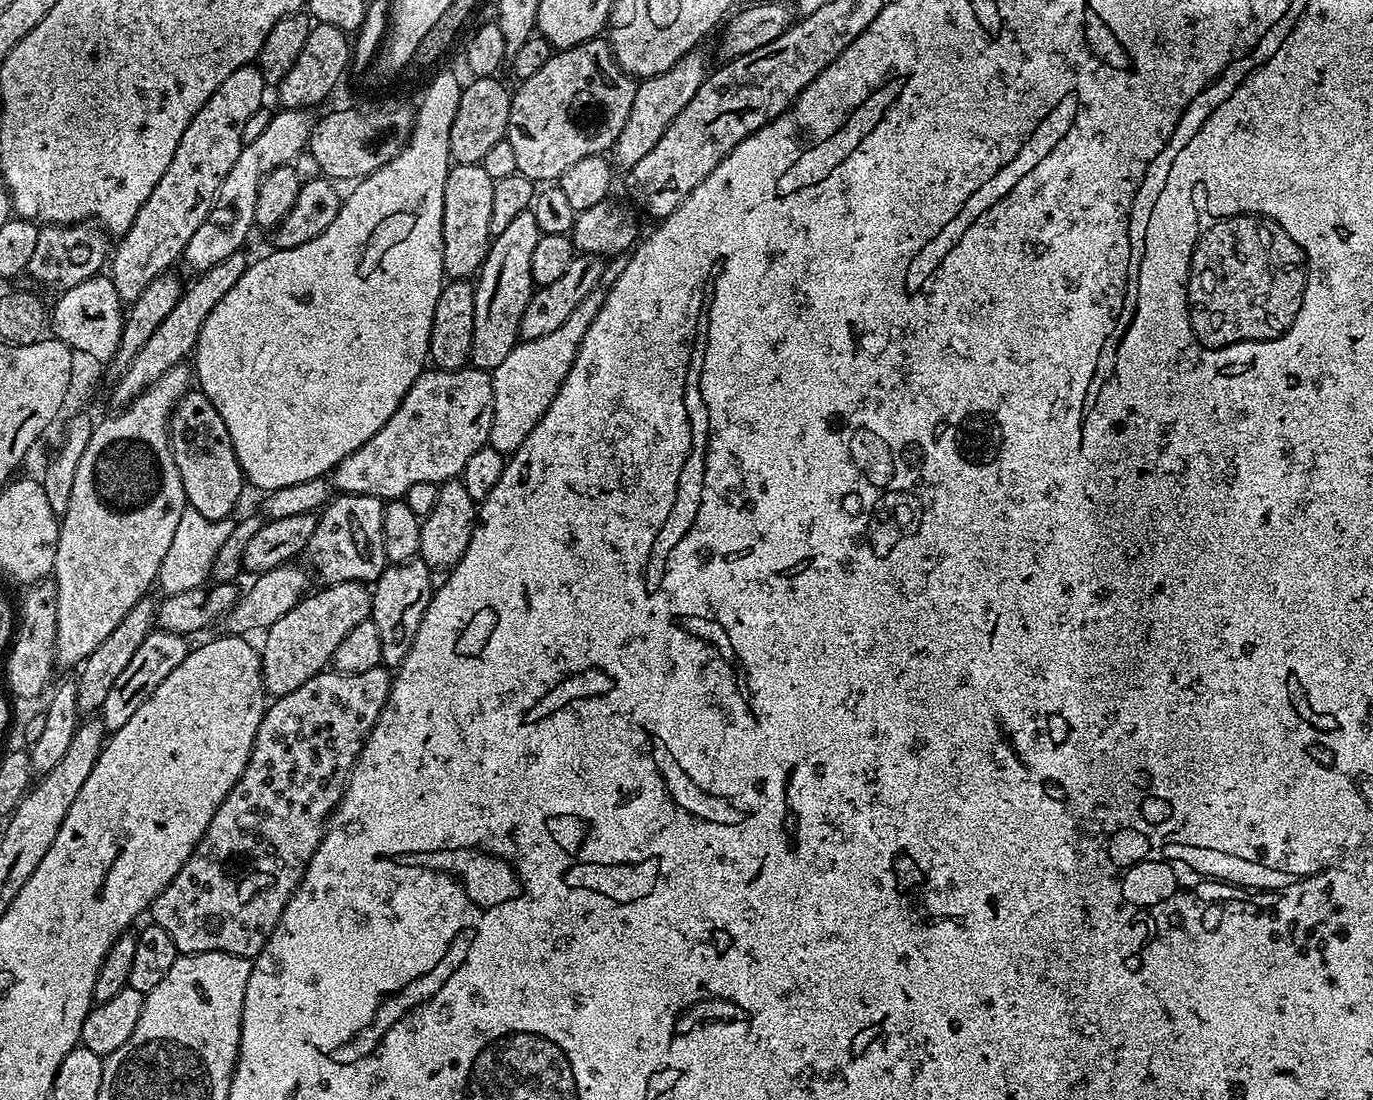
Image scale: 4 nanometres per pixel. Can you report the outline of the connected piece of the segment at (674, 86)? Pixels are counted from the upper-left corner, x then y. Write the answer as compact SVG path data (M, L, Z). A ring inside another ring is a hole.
M693 50L687 52L682 58L678 58L678 62L674 66L670 66L670 70L657 76L641 79L637 83L634 106L630 106L630 114L626 118L626 124L622 126L622 132L618 134L614 145L614 153L616 152L614 164L617 169L627 170L634 167L641 158L646 158L646 154L650 154L650 150L654 150L658 138L662 138L662 134L666 134L666 130L674 122L674 118L678 118L678 114L682 114L682 110L686 110L690 98L694 98L694 94L698 94L704 77L709 75L709 72L710 67L708 68L707 58L700 53L700 50Z

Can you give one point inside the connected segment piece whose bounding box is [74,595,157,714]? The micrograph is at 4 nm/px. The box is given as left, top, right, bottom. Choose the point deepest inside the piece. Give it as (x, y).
(98, 672)

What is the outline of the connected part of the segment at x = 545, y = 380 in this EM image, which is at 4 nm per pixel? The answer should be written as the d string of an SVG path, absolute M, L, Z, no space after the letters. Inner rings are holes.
M596 287L586 294L586 298L580 300L578 307L550 334L543 338L533 340L520 340L506 354L506 359L498 362L496 368L491 369L492 385L494 386L494 418L490 426L488 444L494 450L505 454L511 454L526 442L530 430L538 426L538 422L546 414L550 402L554 402L554 394L562 386L570 366L576 361L576 355L580 349L582 338L586 330L590 330L590 322L598 314L598 310L604 304L606 295L603 287Z

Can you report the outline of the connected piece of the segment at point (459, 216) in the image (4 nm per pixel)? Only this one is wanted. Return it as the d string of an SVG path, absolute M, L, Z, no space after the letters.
M453 163L448 170L444 191L444 274L453 280L472 278L479 273L490 243L490 206L494 202L494 186L483 163Z

